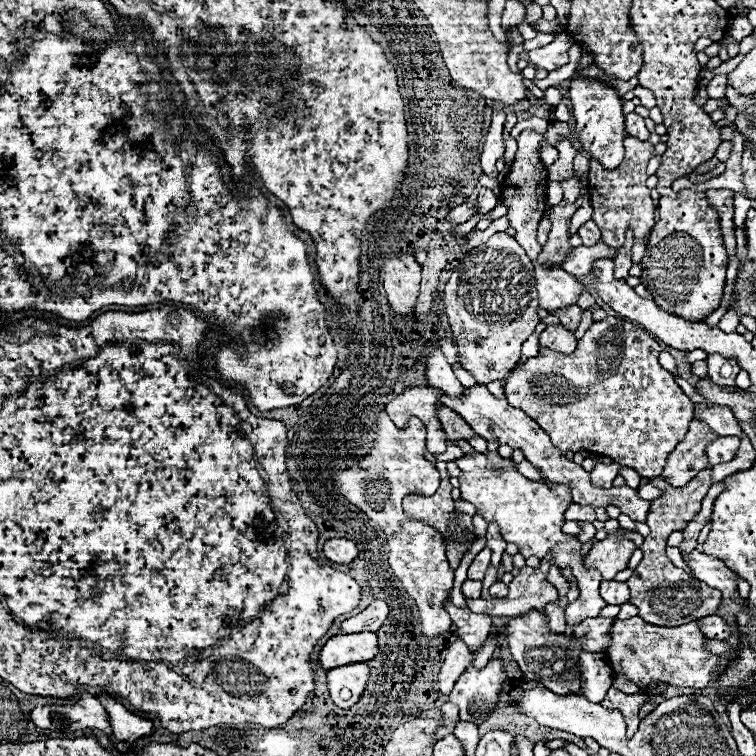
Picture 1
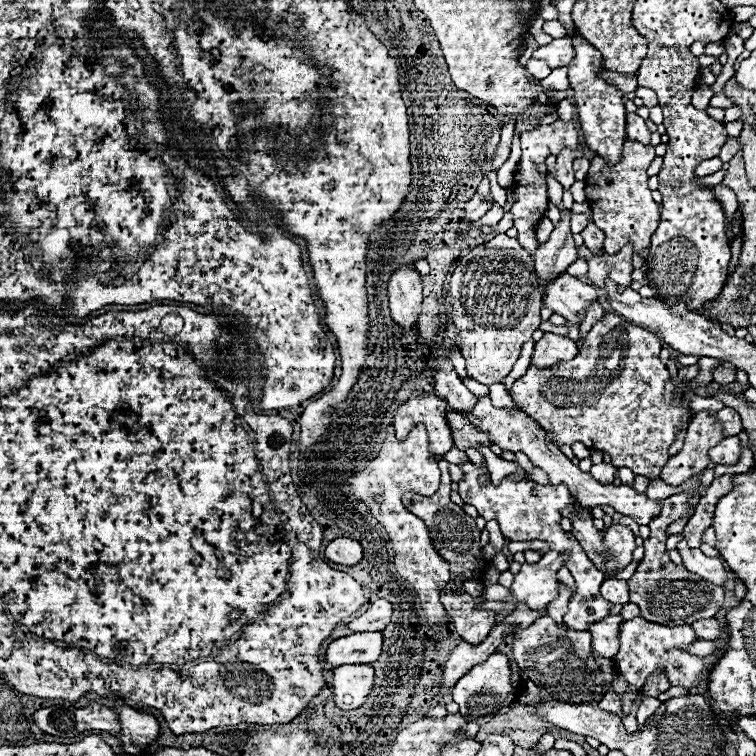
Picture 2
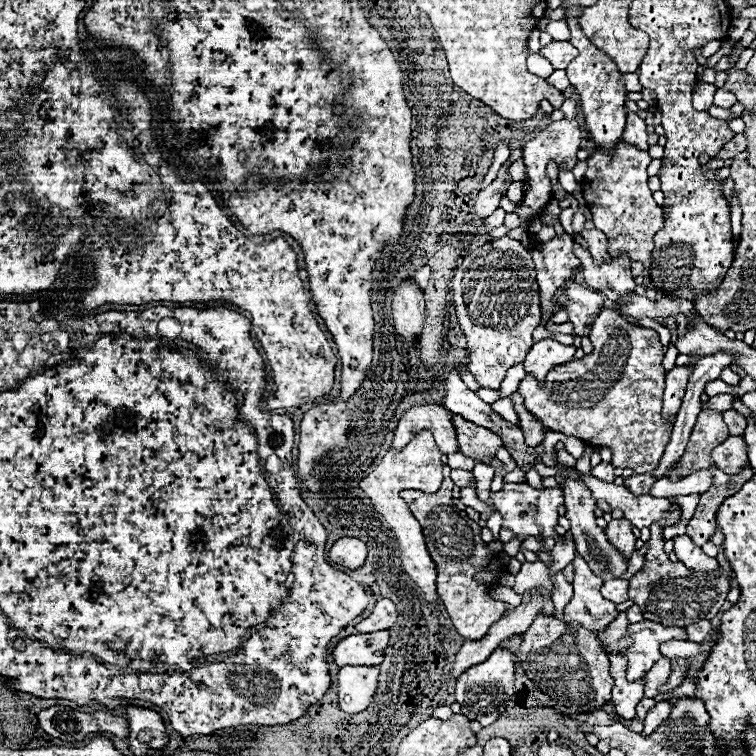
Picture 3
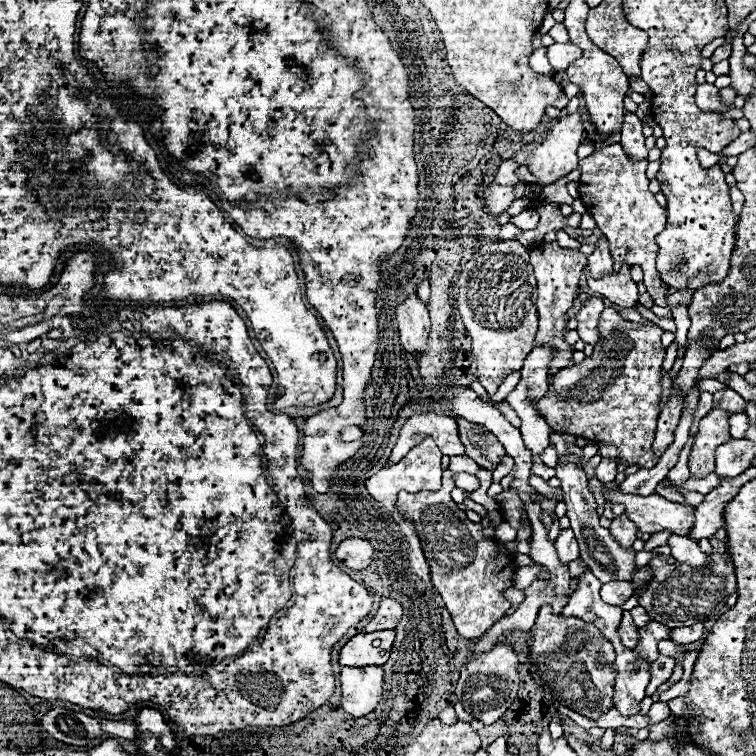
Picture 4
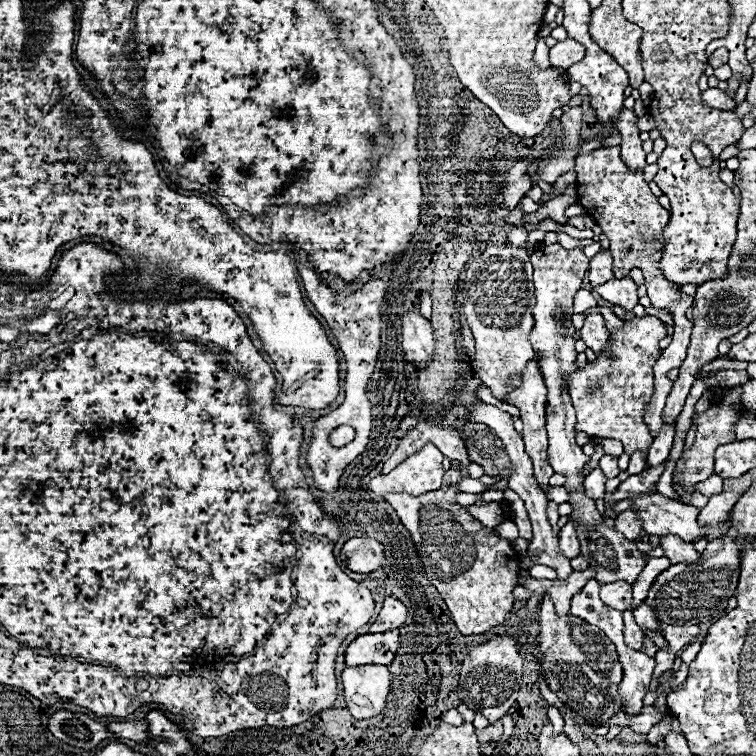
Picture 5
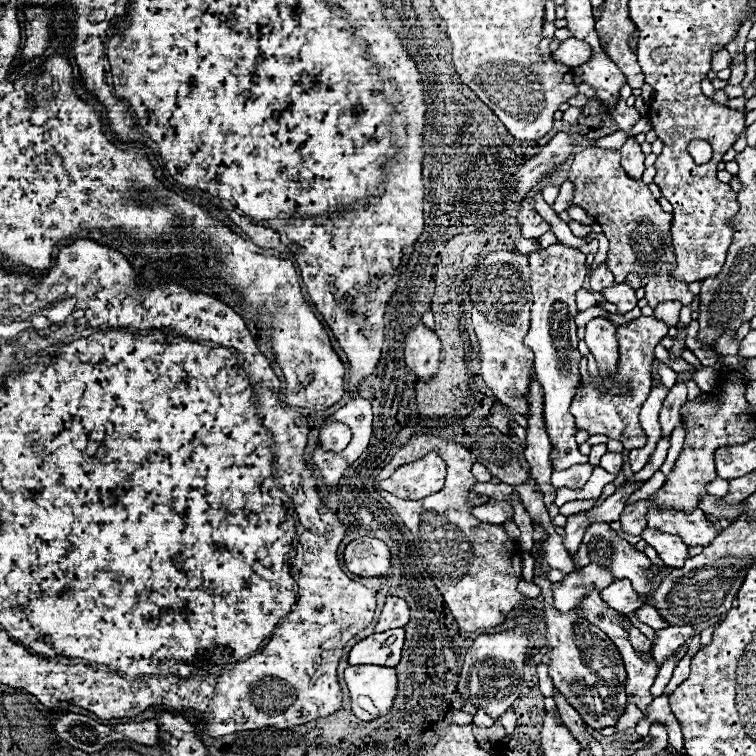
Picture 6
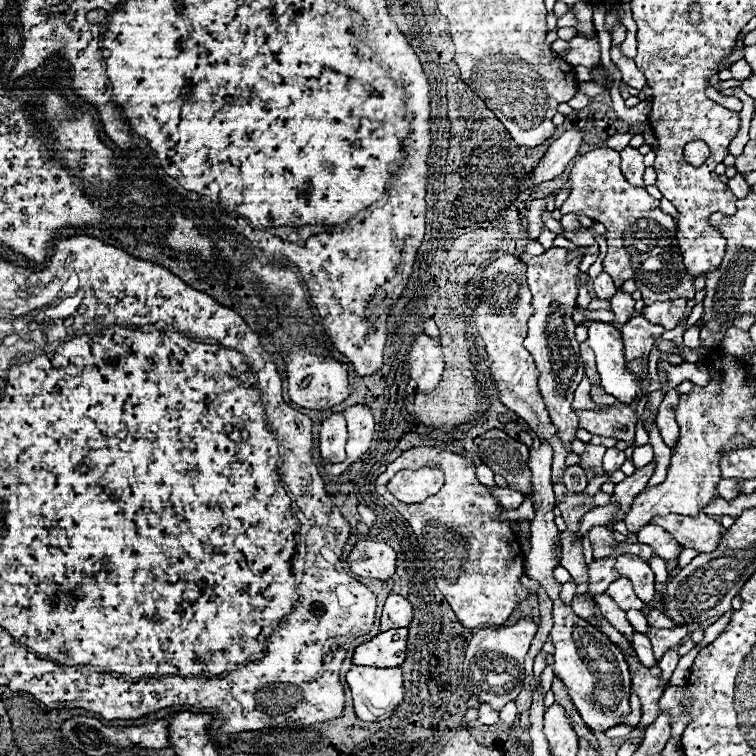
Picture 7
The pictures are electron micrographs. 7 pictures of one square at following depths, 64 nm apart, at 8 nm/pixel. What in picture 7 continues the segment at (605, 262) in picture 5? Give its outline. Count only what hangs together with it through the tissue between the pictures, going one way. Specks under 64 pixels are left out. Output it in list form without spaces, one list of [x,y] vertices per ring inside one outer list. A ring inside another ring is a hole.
[[[602,272],[594,280],[594,294],[598,296],[598,300],[612,300],[612,296],[616,294],[616,286],[612,284],[612,278],[606,272]]]

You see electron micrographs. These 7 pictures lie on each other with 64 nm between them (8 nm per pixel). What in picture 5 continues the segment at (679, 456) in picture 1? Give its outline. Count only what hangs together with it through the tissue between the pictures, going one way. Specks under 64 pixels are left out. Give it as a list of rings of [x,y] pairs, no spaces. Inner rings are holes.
[[[732,386],[732,388],[722,390],[722,392],[720,392],[720,404],[712,406],[706,414],[694,414],[694,416],[692,416],[692,424],[696,426],[696,438],[694,438],[692,448],[684,450],[684,470],[674,476],[676,480],[682,482],[684,492],[688,492],[688,494],[696,492],[696,484],[708,480],[708,478],[714,474],[712,452],[714,452],[720,444],[730,444],[730,442],[736,440],[734,424],[738,422],[738,418],[742,418],[742,416],[746,414],[744,408],[740,408],[740,410],[734,408],[736,402],[742,402],[742,388],[740,388],[740,386]]]

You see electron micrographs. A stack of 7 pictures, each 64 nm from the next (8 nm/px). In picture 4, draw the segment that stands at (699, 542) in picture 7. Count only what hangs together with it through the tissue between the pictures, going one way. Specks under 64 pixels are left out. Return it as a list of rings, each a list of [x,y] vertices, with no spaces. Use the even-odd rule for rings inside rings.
[[[612,490],[608,494],[612,504],[624,504],[626,514],[632,518],[632,522],[640,528],[640,532],[656,534],[656,532],[672,532],[678,536],[690,536],[692,524],[694,524],[694,508],[670,502],[658,494],[650,496],[638,496],[638,494],[622,494],[618,490]]]

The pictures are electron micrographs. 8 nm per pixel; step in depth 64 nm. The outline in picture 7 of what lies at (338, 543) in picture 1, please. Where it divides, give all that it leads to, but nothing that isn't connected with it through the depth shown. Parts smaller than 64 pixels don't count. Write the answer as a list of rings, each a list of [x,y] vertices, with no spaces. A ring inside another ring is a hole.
[[[360,540],[352,548],[348,564],[352,572],[362,578],[388,580],[396,574],[396,552],[384,542]]]

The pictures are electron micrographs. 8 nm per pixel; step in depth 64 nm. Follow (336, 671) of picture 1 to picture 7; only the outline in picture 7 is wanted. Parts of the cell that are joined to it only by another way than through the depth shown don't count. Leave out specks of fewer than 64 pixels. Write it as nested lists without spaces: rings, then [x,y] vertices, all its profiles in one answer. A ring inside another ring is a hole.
[[[354,666],[346,674],[356,716],[364,722],[382,722],[390,718],[404,700],[404,678],[400,668]]]

